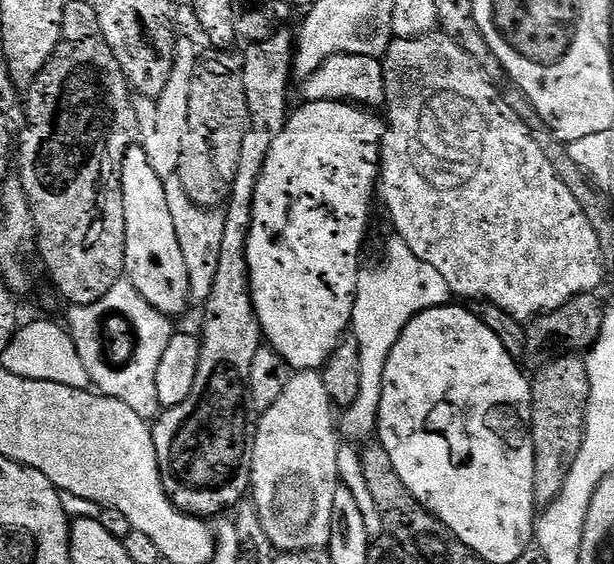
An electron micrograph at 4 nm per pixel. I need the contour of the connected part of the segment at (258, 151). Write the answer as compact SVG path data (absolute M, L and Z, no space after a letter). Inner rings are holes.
M275 29L270 37L249 43L243 50L246 51L242 54L240 97L244 107L244 140L240 140L240 164L236 164L236 180L232 180L232 192L224 203L224 241L220 244L220 264L216 268L211 295L204 303L206 323L202 326L202 334L200 333L202 359L198 362L192 392L188 392L188 396L180 404L163 409L152 426L160 476L166 494L185 514L195 516L210 516L206 514L218 514L226 509L229 511L247 497L254 455L256 414L250 400L250 377L252 356L256 356L256 352L264 344L264 335L250 290L247 250L256 184L260 184L260 172L264 172L264 160L268 160L268 148L272 148L276 128L281 127L288 114L286 80L290 74L290 60L292 64L294 50L291 31L289 34L286 30Z

